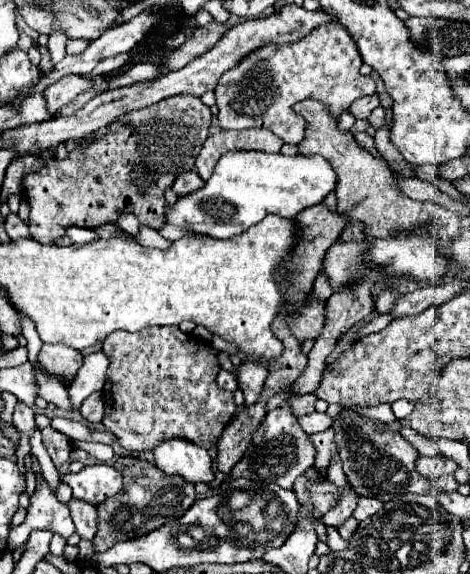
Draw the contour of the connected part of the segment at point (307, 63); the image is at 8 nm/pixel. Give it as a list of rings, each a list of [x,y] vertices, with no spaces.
[[[339,21],[315,27],[307,37],[291,45],[263,45],[221,75],[215,87],[219,125],[223,129],[263,127],[271,129],[285,143],[299,145],[307,129],[307,121],[293,109],[299,101],[321,101],[329,115],[339,121],[341,113],[355,99],[375,93],[375,81],[359,73],[361,65],[363,59],[353,37]]]

